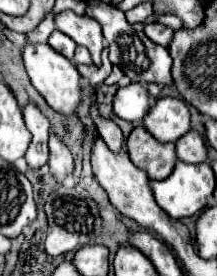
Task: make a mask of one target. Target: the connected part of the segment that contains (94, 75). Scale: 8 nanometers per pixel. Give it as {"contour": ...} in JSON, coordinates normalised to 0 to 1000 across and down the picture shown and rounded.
{"contour":[[[493,178],[475,185],[465,214],[475,214],[465,243],[438,243],[438,236],[355,236],[373,279],[392,279],[419,308],[465,308],[502,279],[502,264],[512,264],[512,221],[493,214]]]}

